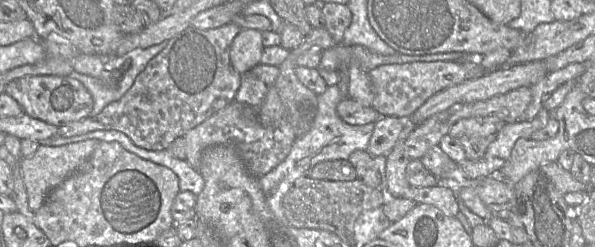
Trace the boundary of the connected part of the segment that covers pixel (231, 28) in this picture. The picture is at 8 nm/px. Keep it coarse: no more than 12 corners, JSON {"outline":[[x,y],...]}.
{"outline":[[189,26],[69,137],[118,130],[147,150],[235,101],[241,27]]}

